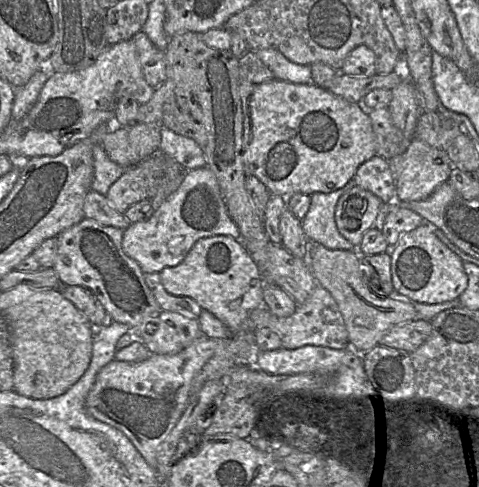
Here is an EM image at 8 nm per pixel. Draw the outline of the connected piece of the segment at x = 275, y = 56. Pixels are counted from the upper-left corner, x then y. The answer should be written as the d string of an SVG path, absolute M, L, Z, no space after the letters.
M275 49L253 50L259 59L272 71L274 78L295 84L310 84L312 74L310 66L291 62Z

